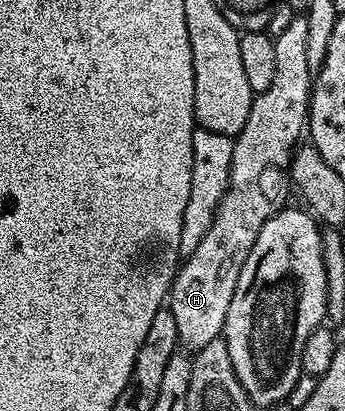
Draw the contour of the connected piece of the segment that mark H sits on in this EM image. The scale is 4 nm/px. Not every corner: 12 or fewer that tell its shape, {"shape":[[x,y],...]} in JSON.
{"shape":[[308,20],[233,139],[230,182],[170,285],[190,352],[223,337],[240,268],[292,194],[310,116]]}

